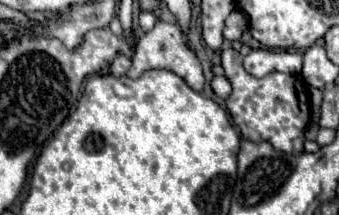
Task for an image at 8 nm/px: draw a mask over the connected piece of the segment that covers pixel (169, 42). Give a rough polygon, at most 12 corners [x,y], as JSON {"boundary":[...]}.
{"boundary":[[177,24],[137,40],[129,78],[171,70],[203,90],[201,62]]}

